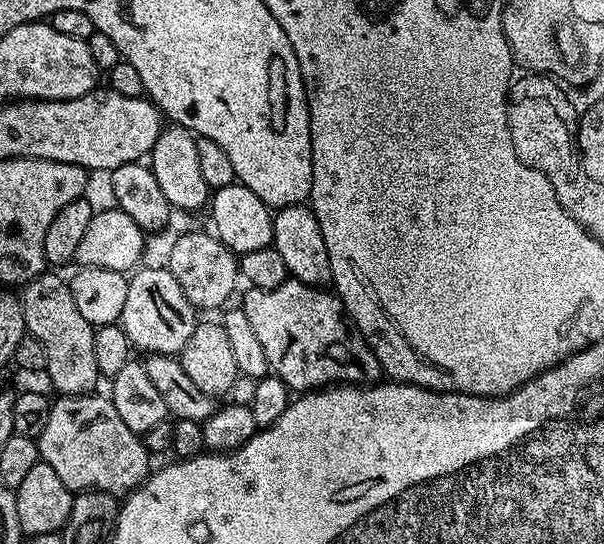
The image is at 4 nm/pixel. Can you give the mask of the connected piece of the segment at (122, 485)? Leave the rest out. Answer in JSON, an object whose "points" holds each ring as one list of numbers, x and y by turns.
{"points":[[60,396,51,403,49,418,38,439,40,457,73,492,101,490,104,494,128,496,147,481,150,455,141,435,122,424,111,397,96,397]]}

